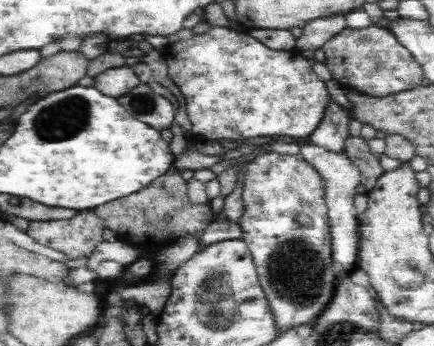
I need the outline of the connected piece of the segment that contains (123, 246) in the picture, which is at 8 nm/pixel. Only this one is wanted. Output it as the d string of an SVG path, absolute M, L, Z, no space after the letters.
M121 238L110 241L103 240L92 249L86 265L90 270L96 271L97 266L101 262L113 260L114 262L119 262L126 268L126 266L138 257L139 252L136 252L130 244Z

